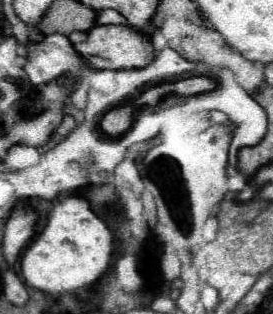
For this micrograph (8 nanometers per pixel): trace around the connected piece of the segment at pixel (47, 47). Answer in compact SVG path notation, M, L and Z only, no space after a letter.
M48 34L40 44L28 44L24 72L34 86L46 84L64 72L80 72L84 60L74 52L70 40L62 34Z

